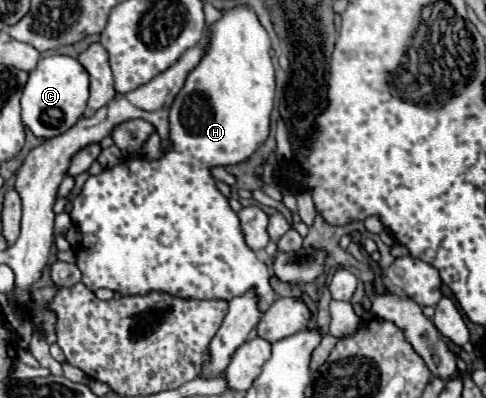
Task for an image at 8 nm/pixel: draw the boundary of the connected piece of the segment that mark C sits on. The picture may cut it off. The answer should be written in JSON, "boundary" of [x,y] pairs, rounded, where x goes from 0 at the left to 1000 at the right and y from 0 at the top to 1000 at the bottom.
{"boundary":[[[138,138],[88,143],[72,178],[60,183],[60,204],[43,244],[43,304],[80,349],[105,349],[134,334],[171,289],[175,259],[183,249],[183,188],[158,158],[158,148]]]}

